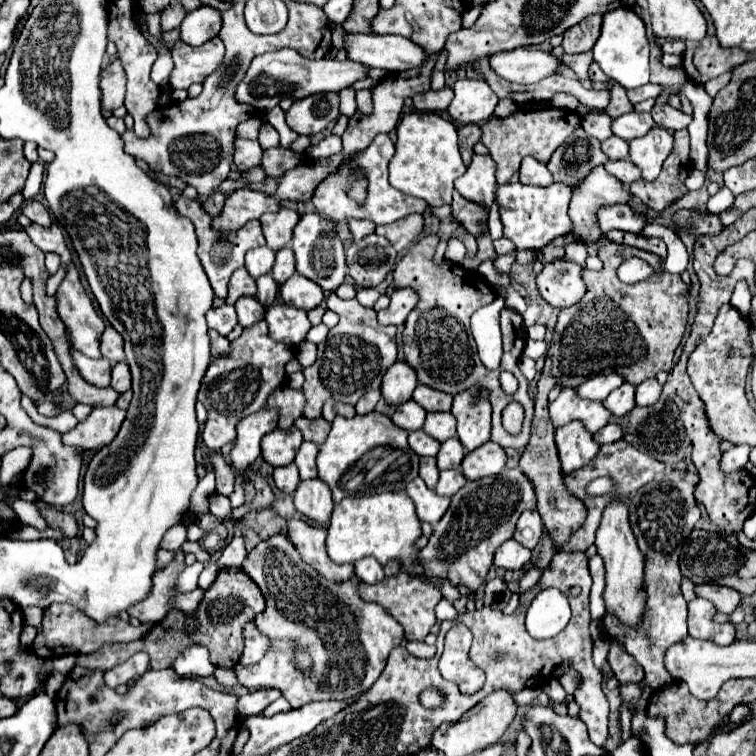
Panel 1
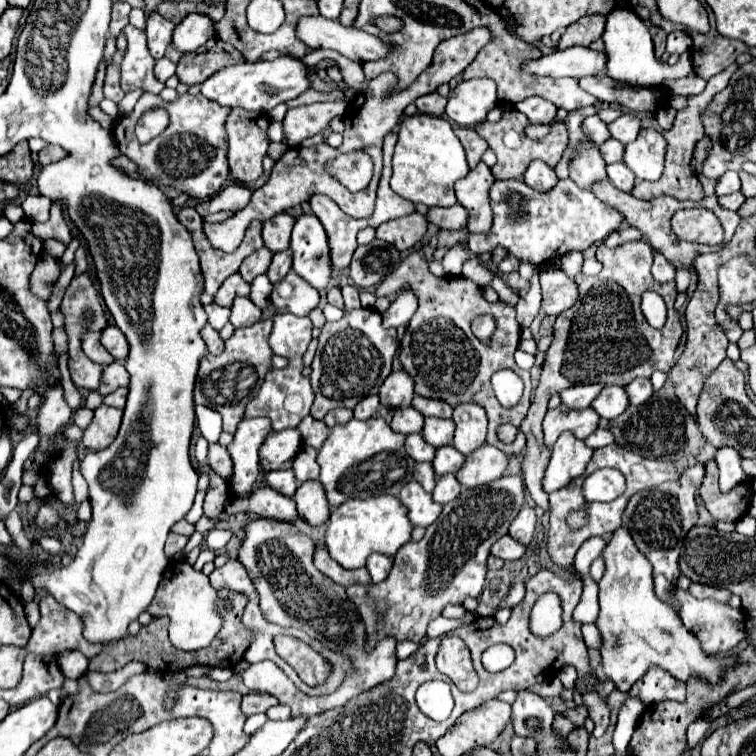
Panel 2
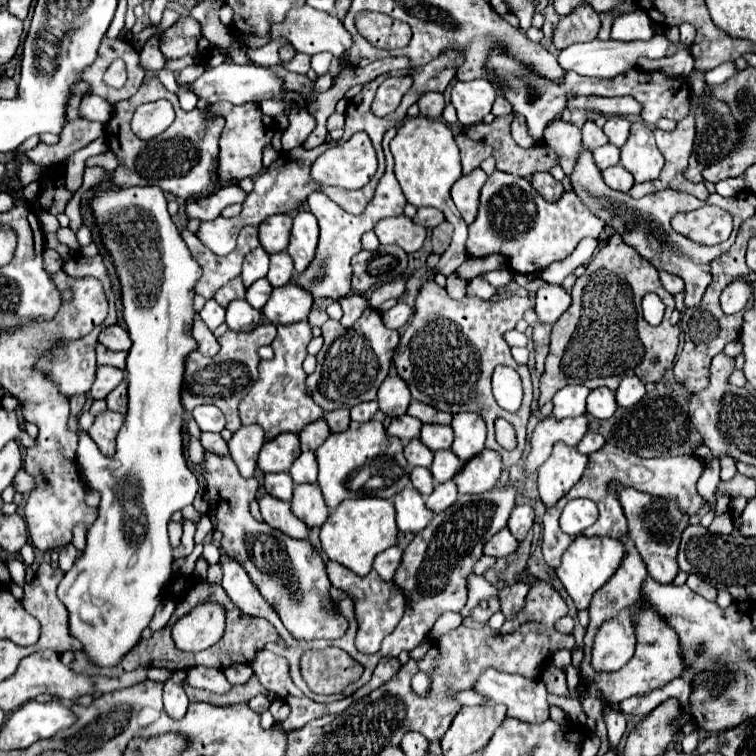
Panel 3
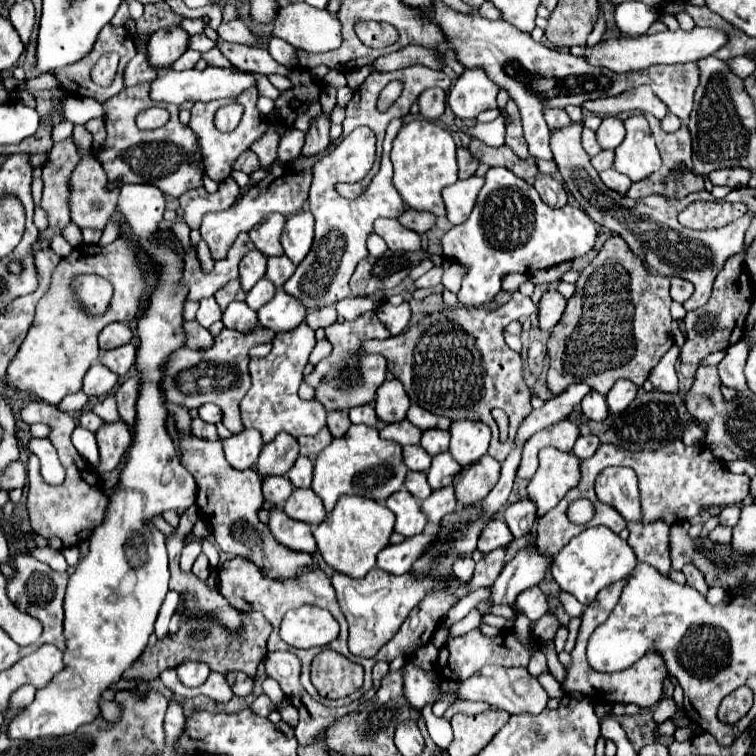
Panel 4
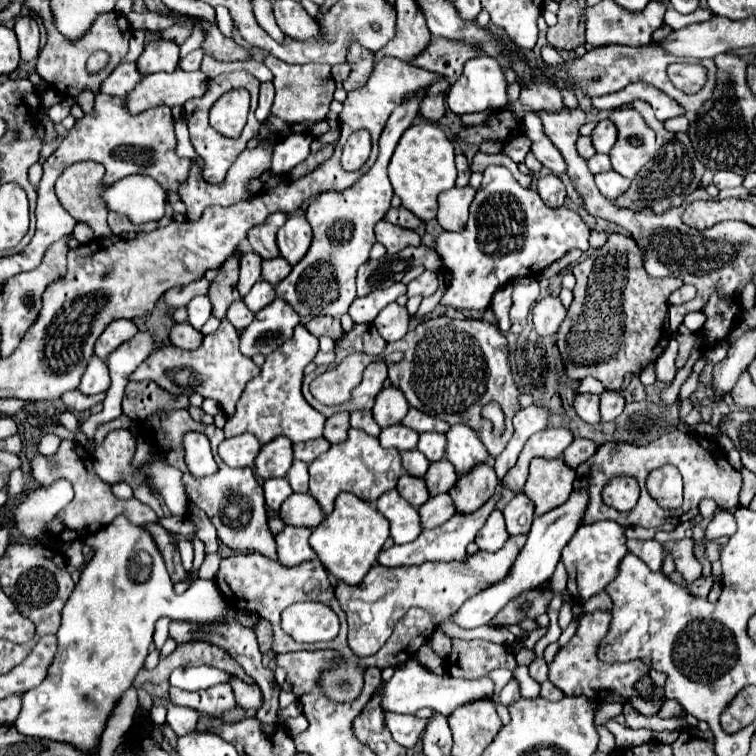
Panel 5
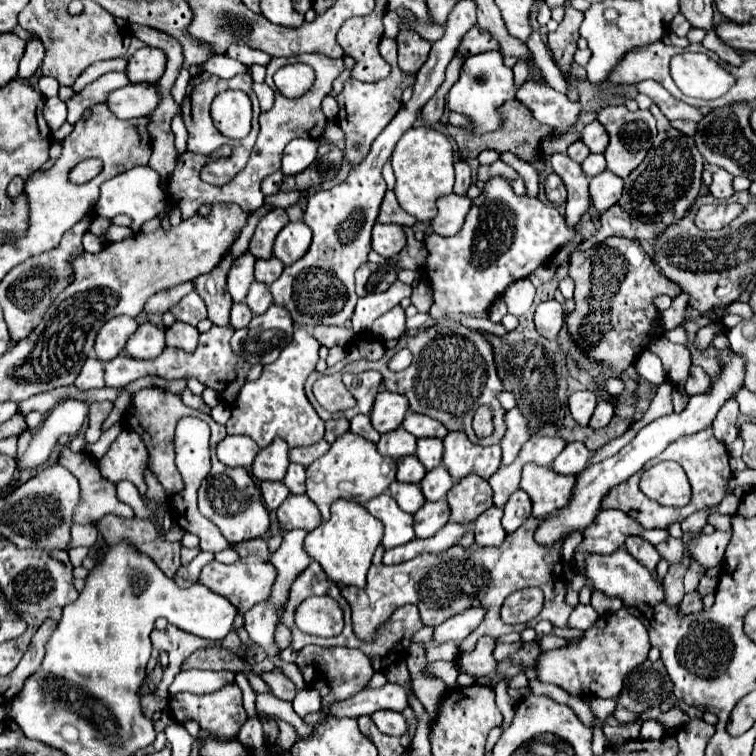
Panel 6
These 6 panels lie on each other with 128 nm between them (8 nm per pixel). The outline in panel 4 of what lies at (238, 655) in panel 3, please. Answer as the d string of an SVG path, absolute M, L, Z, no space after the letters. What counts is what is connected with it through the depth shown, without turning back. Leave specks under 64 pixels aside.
M246 612L242 614L244 620L244 630L240 636L232 636L230 632L224 632L224 628L216 622L208 620L208 626L202 630L204 638L202 640L194 640L190 634L194 632L192 628L192 620L184 620L180 624L180 630L174 636L166 636L162 640L158 640L152 648L148 646L142 656L136 660L136 664L132 664L132 668L124 674L128 680L130 678L140 678L140 680L154 680L160 676L162 670L170 670L176 668L178 664L182 664L184 660L194 660L194 662L204 662L208 664L214 672L220 674L228 674L234 670L240 670L244 674L248 674L250 678L256 676L256 666L266 658L266 640L272 632L272 626L268 620L264 620L264 616L260 612Z

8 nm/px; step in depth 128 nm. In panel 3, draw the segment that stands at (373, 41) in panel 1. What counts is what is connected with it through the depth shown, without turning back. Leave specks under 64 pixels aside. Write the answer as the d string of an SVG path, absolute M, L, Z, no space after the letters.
M304 4L300 8L290 8L284 22L272 24L270 36L252 36L252 34L242 34L242 32L234 34L234 30L232 30L232 36L242 40L246 48L262 48L264 44L268 44L276 38L286 38L298 52L308 54L308 56L314 56L318 52L332 52L338 58L340 54L344 54L352 46L352 36L348 36L348 30L344 28L344 24L336 16L332 16L328 12L320 12L308 4Z

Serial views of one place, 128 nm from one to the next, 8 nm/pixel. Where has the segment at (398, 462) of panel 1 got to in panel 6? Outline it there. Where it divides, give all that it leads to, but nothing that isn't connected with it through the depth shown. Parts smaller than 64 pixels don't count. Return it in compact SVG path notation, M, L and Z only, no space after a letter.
M346 432L330 446L330 450L322 458L318 458L306 468L306 496L318 506L322 522L326 522L330 504L334 500L344 498L358 504L366 504L368 500L386 492L394 480L396 462L392 458L380 456L376 452L376 446L368 444L368 440L364 440L362 436Z

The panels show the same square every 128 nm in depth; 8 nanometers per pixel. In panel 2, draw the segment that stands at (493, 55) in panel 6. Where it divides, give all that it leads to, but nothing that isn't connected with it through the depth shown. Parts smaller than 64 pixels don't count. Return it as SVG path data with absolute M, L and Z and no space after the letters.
M474 78L460 82L448 100L446 114L460 126L476 126L498 104L496 84L492 80Z

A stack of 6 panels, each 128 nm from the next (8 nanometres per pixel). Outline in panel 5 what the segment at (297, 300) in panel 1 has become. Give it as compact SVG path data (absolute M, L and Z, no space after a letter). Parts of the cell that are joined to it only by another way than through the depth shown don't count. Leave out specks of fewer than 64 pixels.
M276 298L272 304L256 312L252 324L240 332L240 352L248 358L252 358L254 354L272 354L292 338L298 322L300 318L296 316L296 312L292 312L292 306Z

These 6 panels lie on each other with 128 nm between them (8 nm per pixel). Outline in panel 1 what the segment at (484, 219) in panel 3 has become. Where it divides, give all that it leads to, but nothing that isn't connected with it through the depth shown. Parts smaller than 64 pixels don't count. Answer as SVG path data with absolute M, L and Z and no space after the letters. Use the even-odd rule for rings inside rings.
M508 182L498 186L496 202L500 208L500 220L504 224L504 238L512 240L518 250L540 250L556 238L568 236L574 228L568 216L570 198L572 188L566 182L556 182L546 188L524 186L520 182ZM612 204L612 206L602 206L598 210L598 228L600 228L600 238L604 238L610 230L624 230L624 232L640 232L642 226L646 224L646 216L640 216L632 212L626 204Z

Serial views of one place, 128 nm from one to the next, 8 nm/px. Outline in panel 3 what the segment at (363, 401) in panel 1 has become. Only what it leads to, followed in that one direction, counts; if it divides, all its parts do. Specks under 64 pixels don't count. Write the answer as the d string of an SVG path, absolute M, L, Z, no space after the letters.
M376 402L358 404L356 408L352 408L352 420L356 420L356 422L368 422L368 420L372 420L372 416L376 412L378 412L378 404Z

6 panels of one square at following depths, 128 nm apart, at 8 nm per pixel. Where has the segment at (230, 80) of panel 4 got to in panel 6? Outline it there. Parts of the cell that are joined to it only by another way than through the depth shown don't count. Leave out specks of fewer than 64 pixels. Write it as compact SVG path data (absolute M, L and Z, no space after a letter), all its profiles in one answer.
M128 84L110 92L106 100L110 112L122 120L148 116L158 106L158 102L160 96L154 84Z

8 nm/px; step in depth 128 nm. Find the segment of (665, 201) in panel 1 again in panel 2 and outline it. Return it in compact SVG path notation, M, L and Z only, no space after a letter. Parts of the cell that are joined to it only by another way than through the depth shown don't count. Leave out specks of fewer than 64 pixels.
M738 64L728 66L724 72L712 76L712 78L708 80L708 86L706 86L706 90L704 90L702 94L688 98L688 108L686 108L686 110L680 110L680 112L676 114L674 126L664 132L664 140L666 140L666 146L668 146L668 148L666 148L666 166L664 166L664 172L662 172L660 180L656 180L656 182L636 180L636 186L632 188L632 196L642 198L642 200L652 200L652 198L656 198L656 196L660 196L660 194L670 194L670 196L676 196L676 198L680 198L680 200L702 200L702 198L704 198L702 184L700 184L700 180L696 178L696 174L690 170L690 160L692 160L694 146L696 146L696 142L704 136L704 126L702 126L702 122L700 122L700 112L710 104L712 96L714 96L716 92L720 92L720 90L728 84L730 76L732 76L736 70L738 70Z

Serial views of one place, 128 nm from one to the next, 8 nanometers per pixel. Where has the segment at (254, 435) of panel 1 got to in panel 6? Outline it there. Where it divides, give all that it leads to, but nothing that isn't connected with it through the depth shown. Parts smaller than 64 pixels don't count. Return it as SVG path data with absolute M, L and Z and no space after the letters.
M226 436L216 446L216 456L226 466L248 468L252 466L252 460L258 454L258 450L260 448L256 446L256 442L250 440L248 436Z

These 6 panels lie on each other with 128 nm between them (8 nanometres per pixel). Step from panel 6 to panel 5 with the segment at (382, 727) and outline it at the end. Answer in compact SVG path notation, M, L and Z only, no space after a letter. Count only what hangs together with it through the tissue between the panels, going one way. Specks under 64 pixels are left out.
M384 712L384 726L390 730L392 738L398 744L402 744L404 748L412 748L420 740L420 734L426 728L426 722L428 722L428 719Z

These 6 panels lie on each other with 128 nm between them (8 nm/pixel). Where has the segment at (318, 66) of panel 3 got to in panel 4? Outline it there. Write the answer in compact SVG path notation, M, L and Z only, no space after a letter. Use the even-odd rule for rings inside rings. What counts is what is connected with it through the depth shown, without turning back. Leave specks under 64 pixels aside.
M272 38L268 52L272 54L274 60L278 60L280 64L284 64L286 68L294 68L296 66L296 48L292 48L286 40ZM330 69L328 74L323 78L323 81L326 85L335 87L336 89L347 85L347 80L344 73L337 69Z

